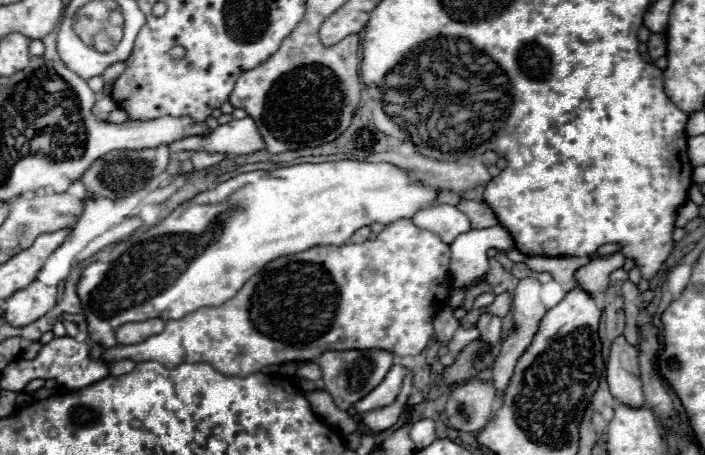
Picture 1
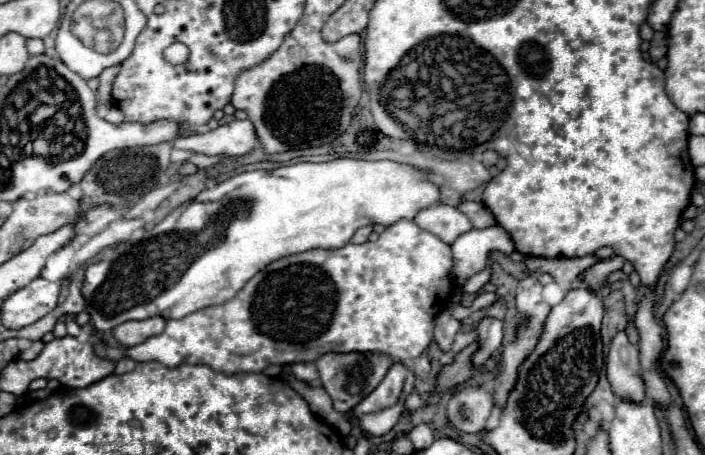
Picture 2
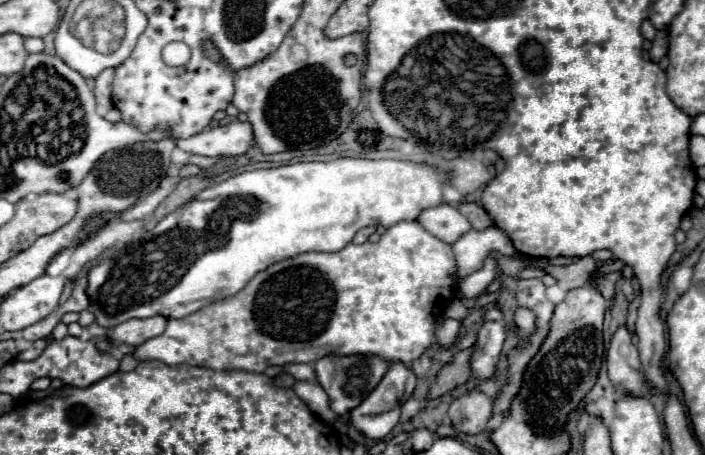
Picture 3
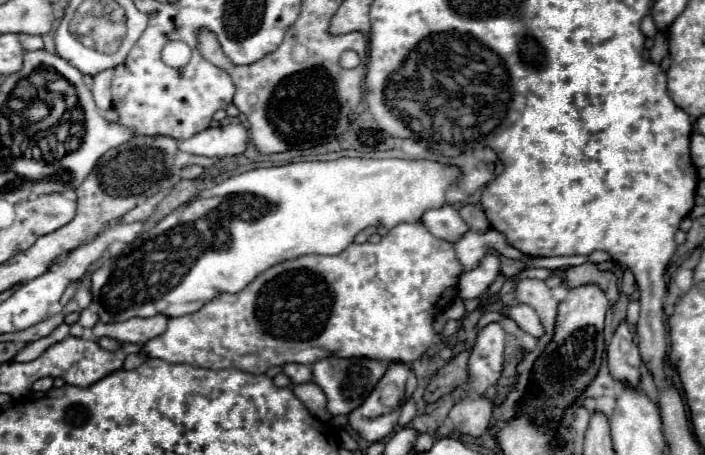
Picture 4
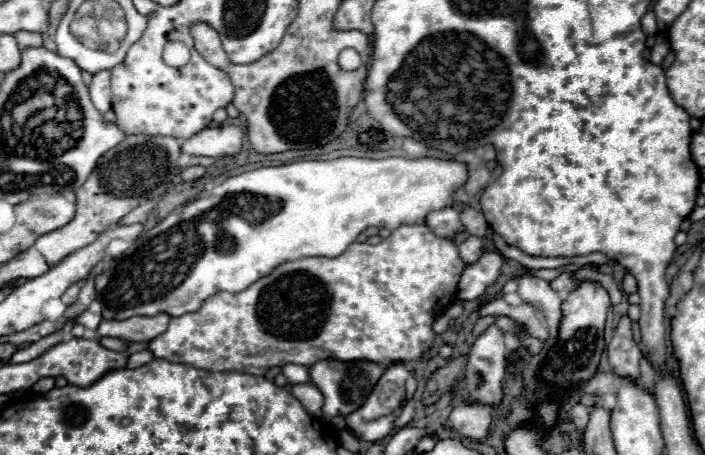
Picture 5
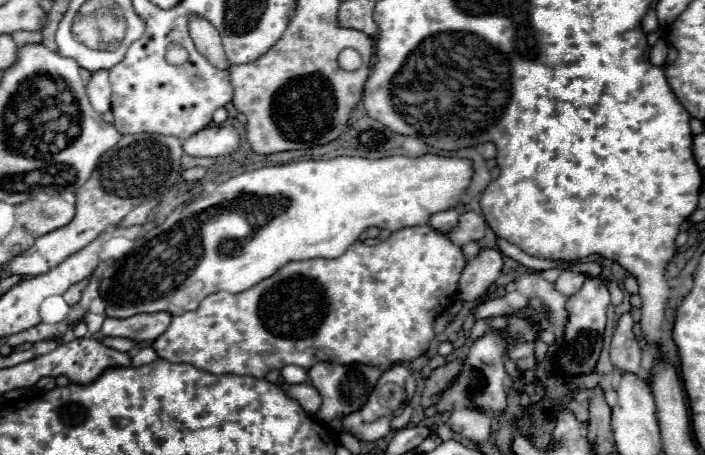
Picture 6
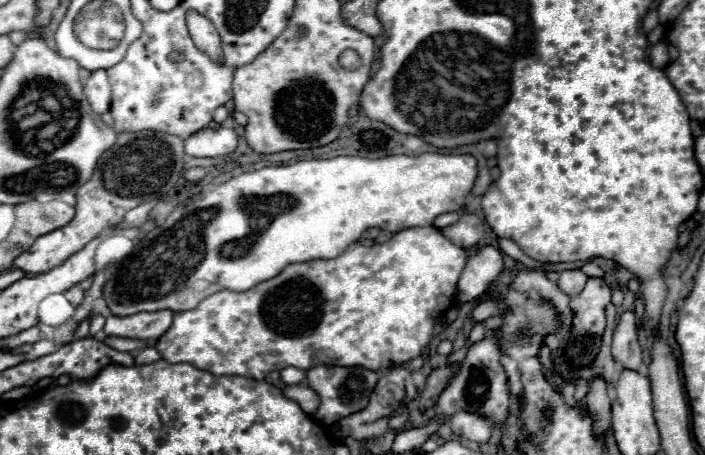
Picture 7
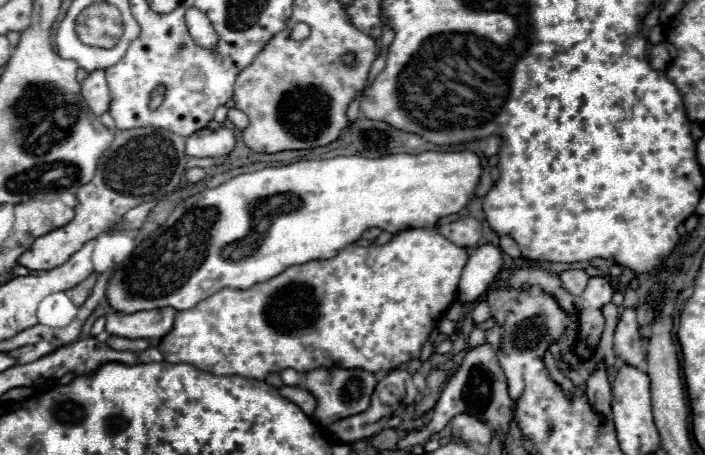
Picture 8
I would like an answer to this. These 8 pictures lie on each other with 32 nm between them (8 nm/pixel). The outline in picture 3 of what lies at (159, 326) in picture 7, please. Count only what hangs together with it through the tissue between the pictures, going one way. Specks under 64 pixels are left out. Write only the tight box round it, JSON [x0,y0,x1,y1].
[87,316,168,346]

